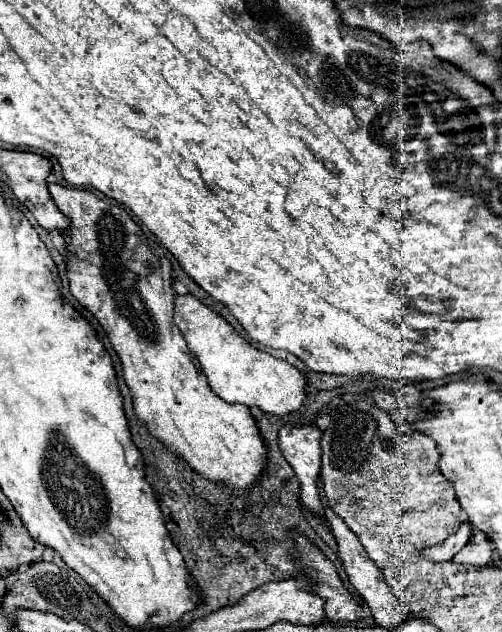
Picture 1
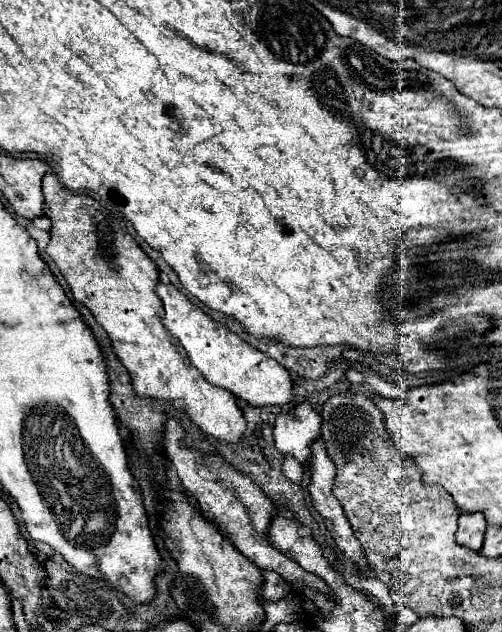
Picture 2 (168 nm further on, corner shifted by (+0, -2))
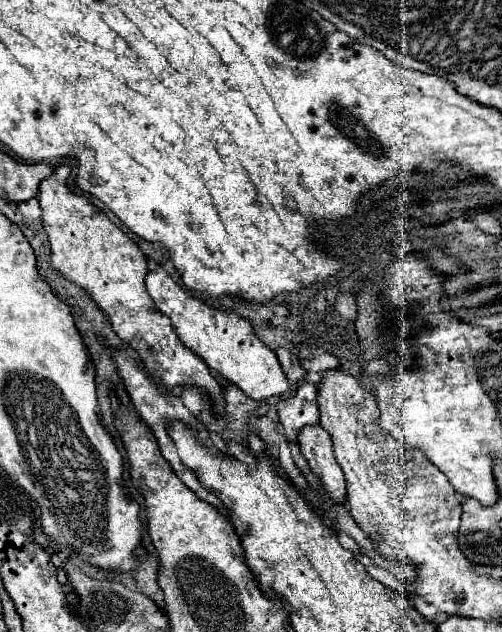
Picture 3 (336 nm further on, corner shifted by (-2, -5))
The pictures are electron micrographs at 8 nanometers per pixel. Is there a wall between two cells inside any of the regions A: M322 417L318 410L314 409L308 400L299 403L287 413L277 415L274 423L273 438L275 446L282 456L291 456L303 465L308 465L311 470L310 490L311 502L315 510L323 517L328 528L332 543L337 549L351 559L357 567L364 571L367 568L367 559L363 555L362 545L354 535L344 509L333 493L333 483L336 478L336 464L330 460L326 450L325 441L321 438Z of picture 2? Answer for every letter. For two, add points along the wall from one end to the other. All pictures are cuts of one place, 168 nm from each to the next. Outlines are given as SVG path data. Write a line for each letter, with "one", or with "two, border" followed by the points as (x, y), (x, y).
A: two, border (320, 438), (315, 440), (309, 447), (310, 461), (308, 465)

